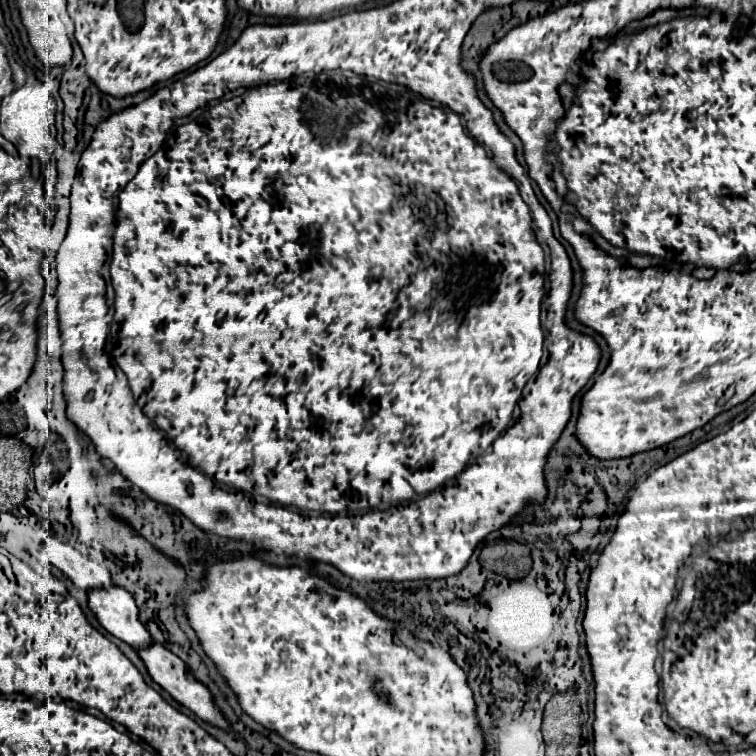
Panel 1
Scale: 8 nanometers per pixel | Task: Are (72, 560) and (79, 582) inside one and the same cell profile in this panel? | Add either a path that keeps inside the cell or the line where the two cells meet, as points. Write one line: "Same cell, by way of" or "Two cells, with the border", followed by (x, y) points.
Same cell, by way of (81, 571)

